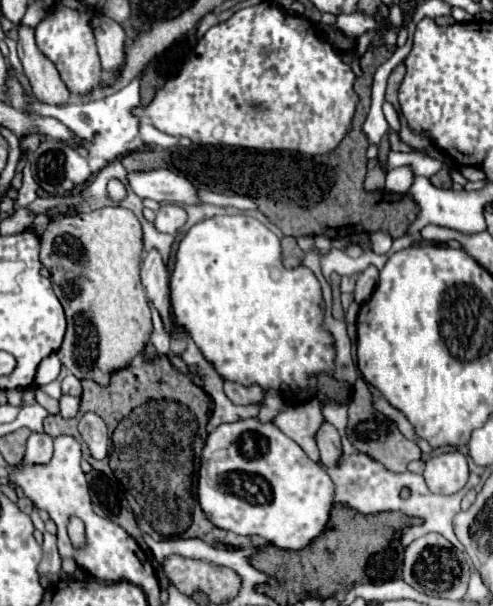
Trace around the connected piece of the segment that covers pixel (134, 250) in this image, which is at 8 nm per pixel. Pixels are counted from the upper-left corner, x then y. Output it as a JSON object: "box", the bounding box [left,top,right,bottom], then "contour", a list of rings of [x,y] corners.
{"box":[40,208,152,386],"contour":[[[100,208],[88,214],[64,216],[52,220],[40,238],[40,262],[50,272],[52,288],[66,312],[66,336],[56,352],[60,362],[76,376],[90,378],[102,386],[108,384],[112,370],[124,368],[138,356],[152,332],[150,308],[144,286],[140,282],[140,254],[142,254],[142,226],[138,218],[126,208]]]}

